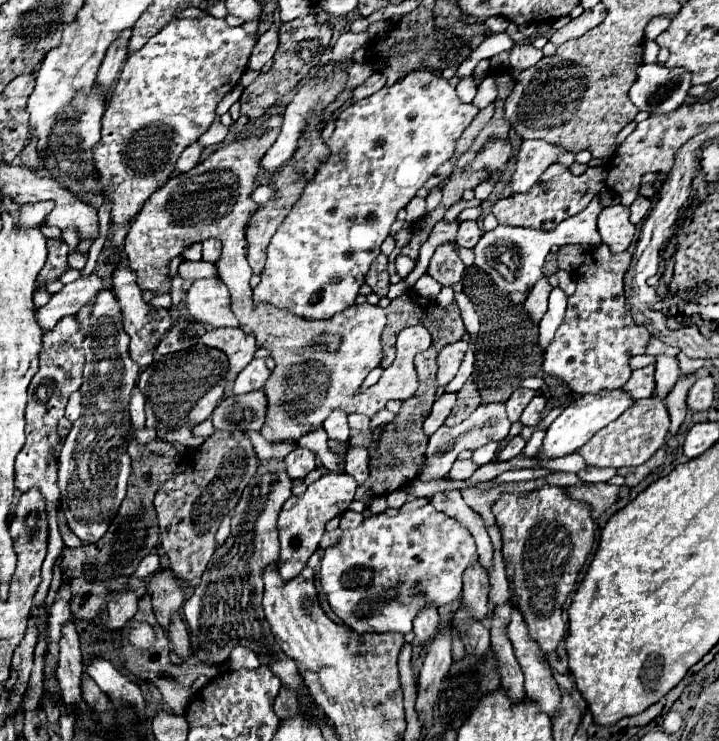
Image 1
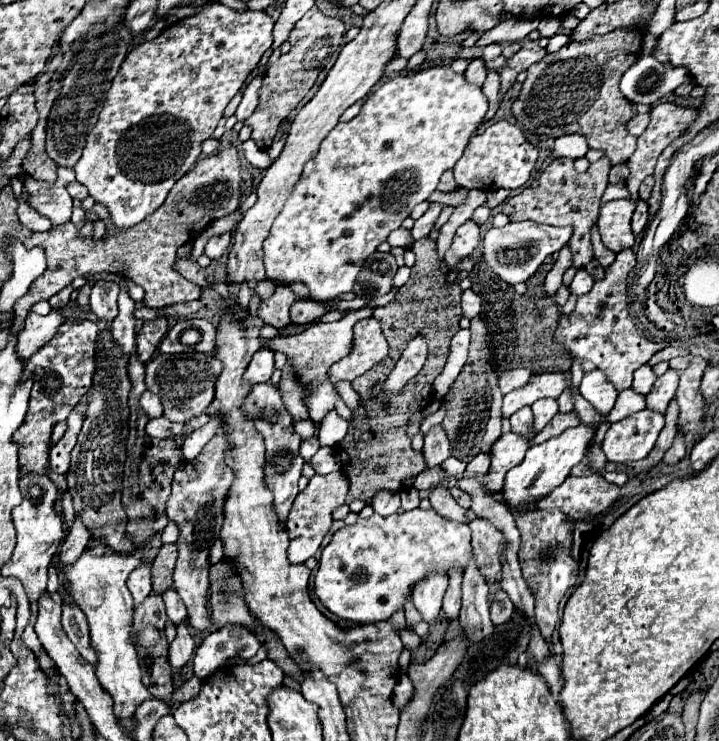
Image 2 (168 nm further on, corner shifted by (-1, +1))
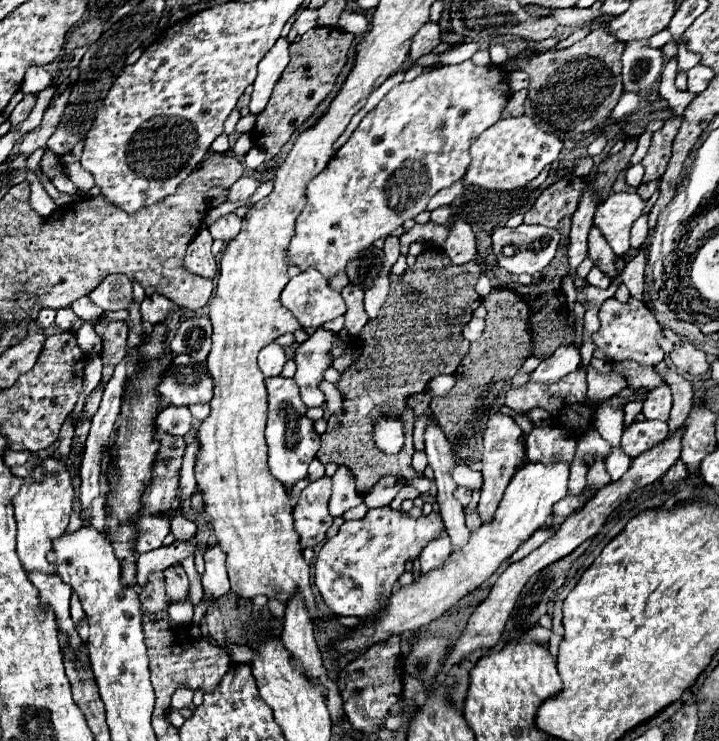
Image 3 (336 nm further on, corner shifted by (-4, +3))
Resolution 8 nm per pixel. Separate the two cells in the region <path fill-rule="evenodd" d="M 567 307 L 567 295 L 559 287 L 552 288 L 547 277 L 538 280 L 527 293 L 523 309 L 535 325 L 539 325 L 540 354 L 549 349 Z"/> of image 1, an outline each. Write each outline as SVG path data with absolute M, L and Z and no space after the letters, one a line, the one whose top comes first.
M545 277L538 280L527 293L526 301L523 302L523 309L535 325L539 325L547 311L549 294L552 289L547 277Z
M554 287L549 294L547 311L539 322L538 346L540 354L549 349L552 339L560 323L562 323L567 307L567 295L559 287Z

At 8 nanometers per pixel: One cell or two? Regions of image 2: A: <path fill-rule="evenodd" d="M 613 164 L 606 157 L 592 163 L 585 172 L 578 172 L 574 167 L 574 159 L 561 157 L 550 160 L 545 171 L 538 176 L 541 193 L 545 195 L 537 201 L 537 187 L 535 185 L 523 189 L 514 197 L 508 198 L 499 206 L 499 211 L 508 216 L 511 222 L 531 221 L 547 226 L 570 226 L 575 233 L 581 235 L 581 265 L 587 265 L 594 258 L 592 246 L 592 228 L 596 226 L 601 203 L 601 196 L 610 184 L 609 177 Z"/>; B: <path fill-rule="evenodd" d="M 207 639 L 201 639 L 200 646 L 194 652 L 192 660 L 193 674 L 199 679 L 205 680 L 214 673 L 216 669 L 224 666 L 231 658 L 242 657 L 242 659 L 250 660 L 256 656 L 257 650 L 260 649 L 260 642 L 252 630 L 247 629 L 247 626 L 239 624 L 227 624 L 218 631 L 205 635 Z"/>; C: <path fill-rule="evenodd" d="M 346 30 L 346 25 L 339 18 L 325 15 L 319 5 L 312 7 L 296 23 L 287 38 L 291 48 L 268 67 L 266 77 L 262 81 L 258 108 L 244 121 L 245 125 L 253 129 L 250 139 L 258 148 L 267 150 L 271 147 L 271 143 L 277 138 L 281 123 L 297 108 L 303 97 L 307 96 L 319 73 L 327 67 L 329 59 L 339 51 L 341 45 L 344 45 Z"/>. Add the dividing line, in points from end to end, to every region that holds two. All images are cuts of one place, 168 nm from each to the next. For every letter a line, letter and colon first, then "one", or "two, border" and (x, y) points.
A: one
B: one
C: one

